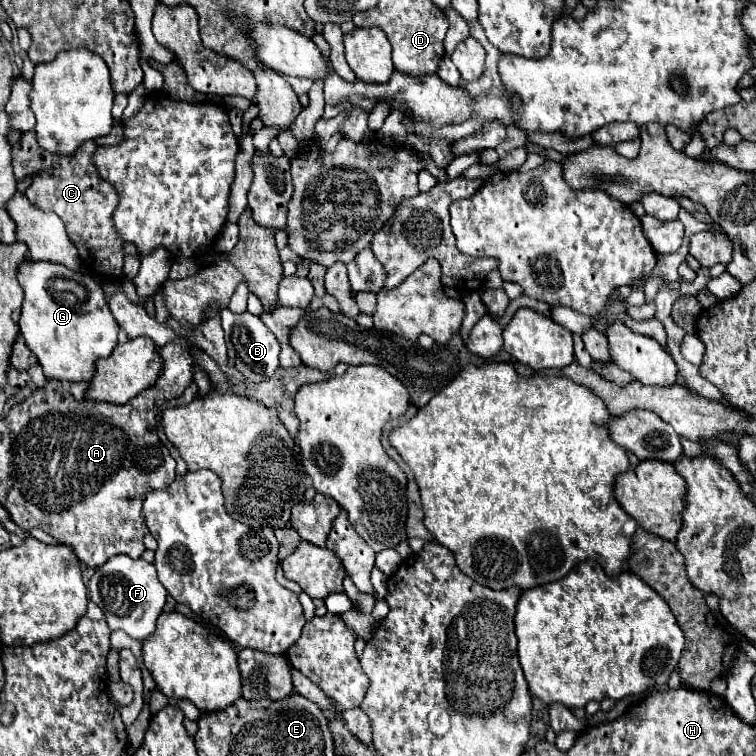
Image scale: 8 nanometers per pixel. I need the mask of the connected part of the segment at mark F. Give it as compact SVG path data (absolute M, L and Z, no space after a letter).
M118 554L94 572L88 582L88 596L96 606L100 606L100 610L104 610L112 632L124 630L128 636L144 640L156 628L156 620L166 602L166 588L160 584L154 564L148 564L142 558L132 560L126 554Z

